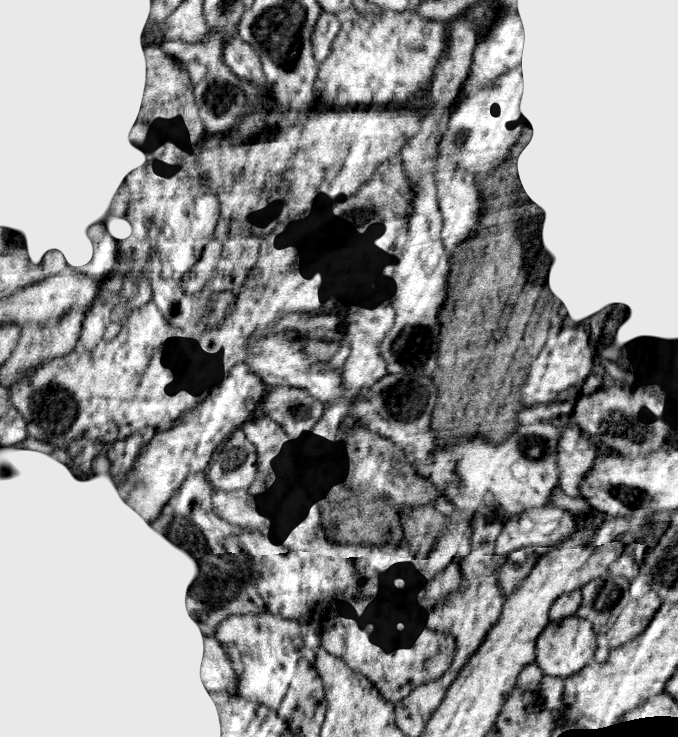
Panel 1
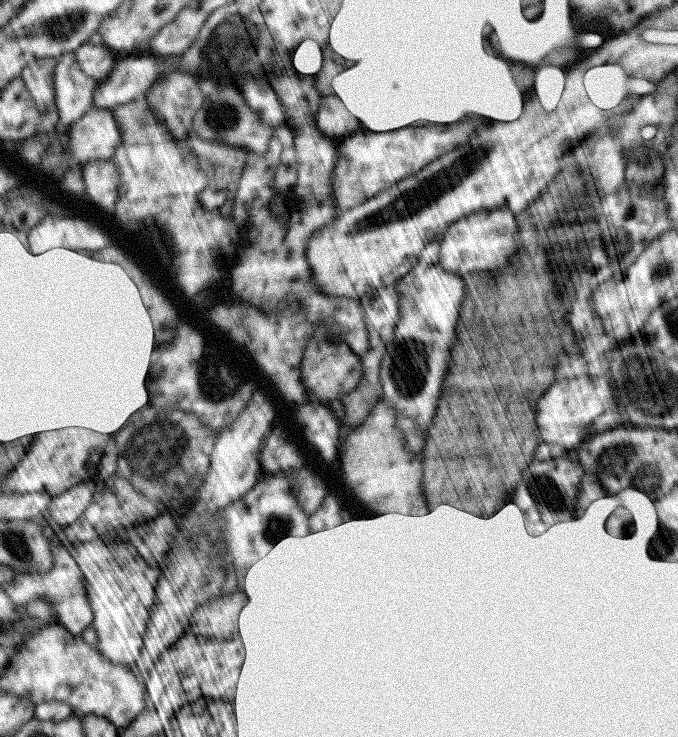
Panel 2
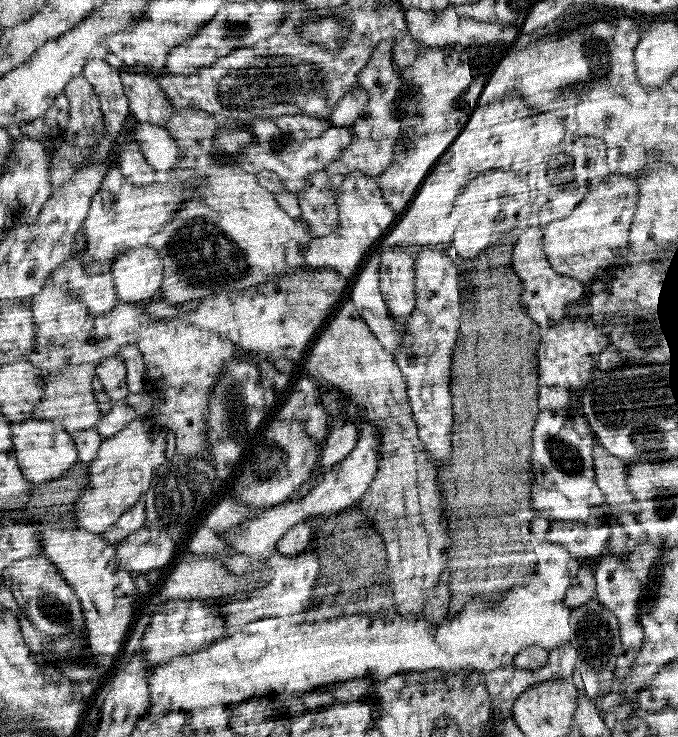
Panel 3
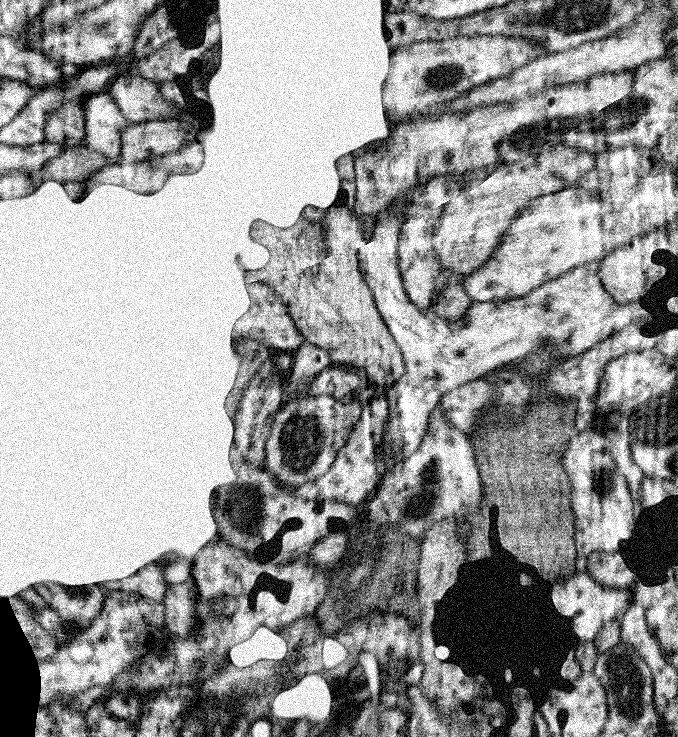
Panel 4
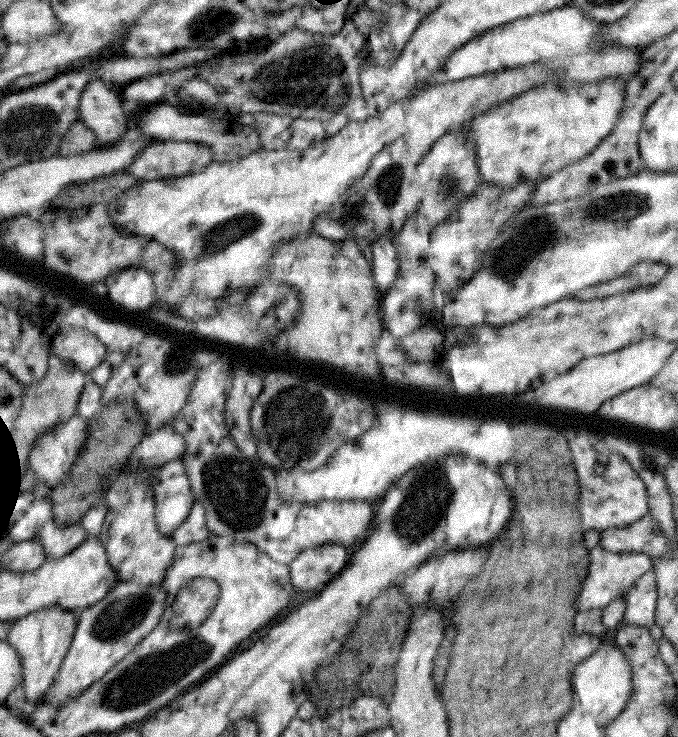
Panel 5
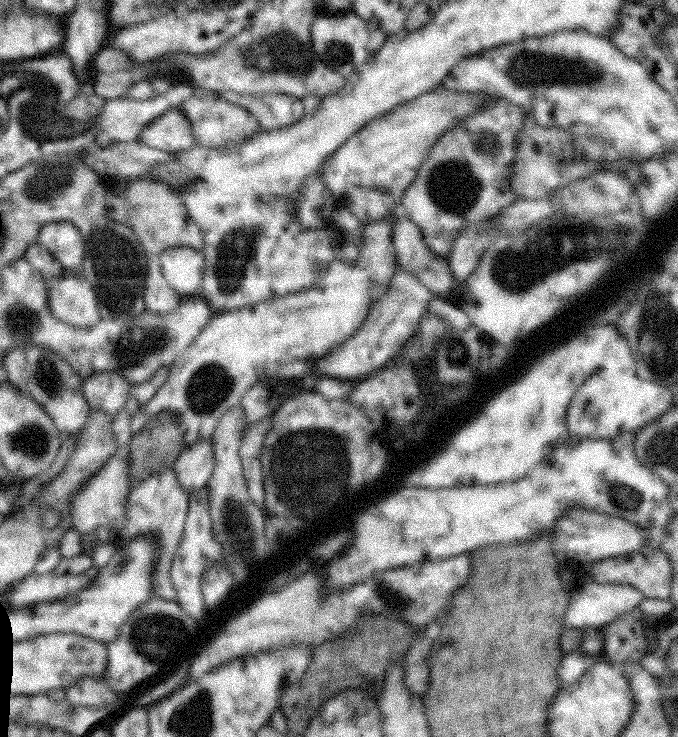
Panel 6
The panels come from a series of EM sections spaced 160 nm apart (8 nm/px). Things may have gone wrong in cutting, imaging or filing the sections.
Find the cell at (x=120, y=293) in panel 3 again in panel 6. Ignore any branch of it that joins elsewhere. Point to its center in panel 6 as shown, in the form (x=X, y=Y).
(x=182, y=268)

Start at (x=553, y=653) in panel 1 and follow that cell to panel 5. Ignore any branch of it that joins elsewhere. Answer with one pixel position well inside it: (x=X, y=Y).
(x=591, y=694)

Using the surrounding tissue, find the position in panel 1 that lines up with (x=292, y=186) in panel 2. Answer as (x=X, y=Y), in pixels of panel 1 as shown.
(x=281, y=170)

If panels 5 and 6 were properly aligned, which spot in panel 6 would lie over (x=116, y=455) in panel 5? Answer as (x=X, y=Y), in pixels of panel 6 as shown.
(x=138, y=489)

